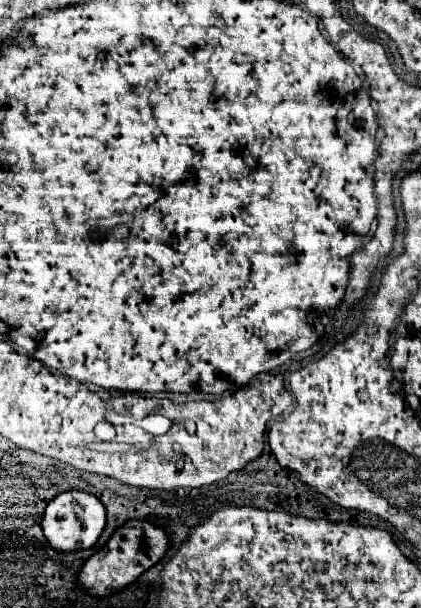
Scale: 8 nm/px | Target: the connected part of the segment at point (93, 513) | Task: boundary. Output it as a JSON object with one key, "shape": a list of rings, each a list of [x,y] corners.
{"shape":[[[63,492],[49,502],[49,510],[43,516],[43,534],[53,550],[77,552],[91,548],[105,528],[103,504],[87,492]]]}

